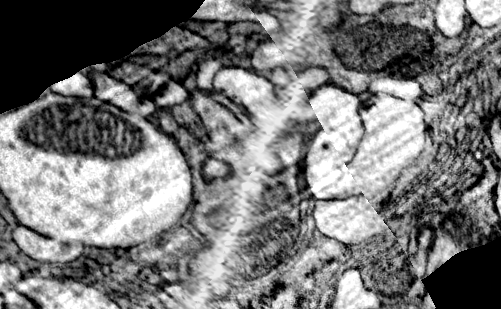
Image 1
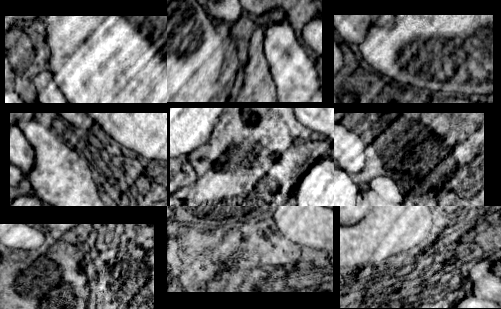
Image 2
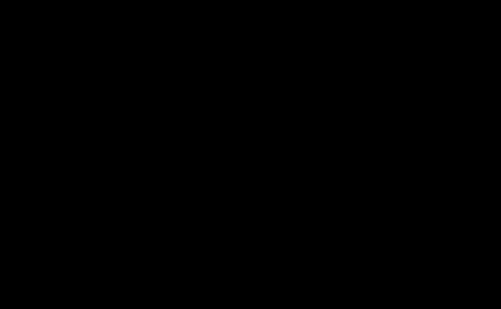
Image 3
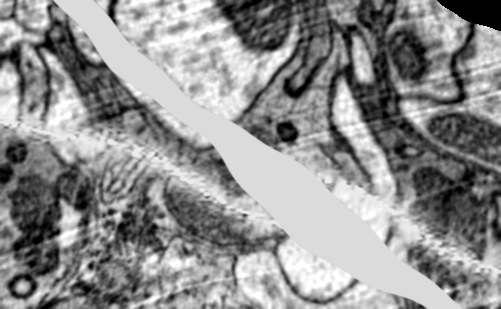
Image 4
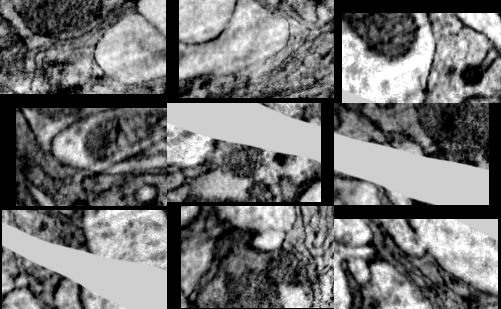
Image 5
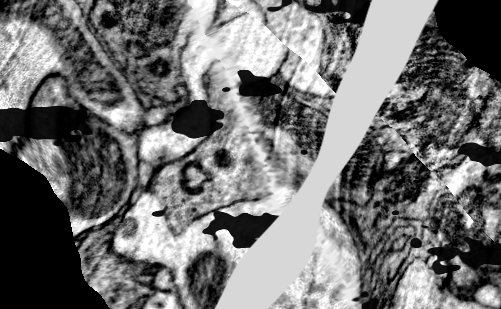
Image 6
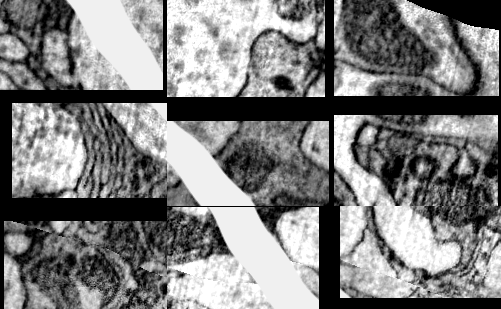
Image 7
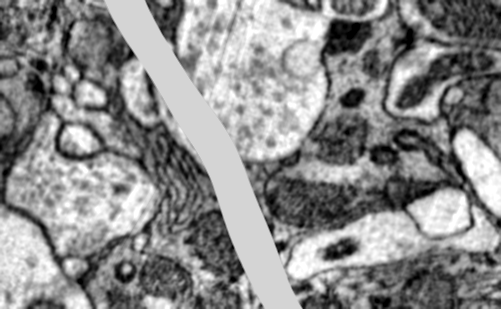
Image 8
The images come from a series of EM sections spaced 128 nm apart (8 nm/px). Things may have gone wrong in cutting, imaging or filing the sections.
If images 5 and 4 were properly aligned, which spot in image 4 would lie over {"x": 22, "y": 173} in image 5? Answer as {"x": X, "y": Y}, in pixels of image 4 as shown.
{"x": 359, "y": 117}

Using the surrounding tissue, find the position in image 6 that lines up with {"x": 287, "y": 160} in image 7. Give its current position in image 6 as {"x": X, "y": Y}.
{"x": 227, "y": 136}

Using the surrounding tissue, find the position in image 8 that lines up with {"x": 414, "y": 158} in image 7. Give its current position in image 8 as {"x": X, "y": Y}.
{"x": 495, "y": 102}

